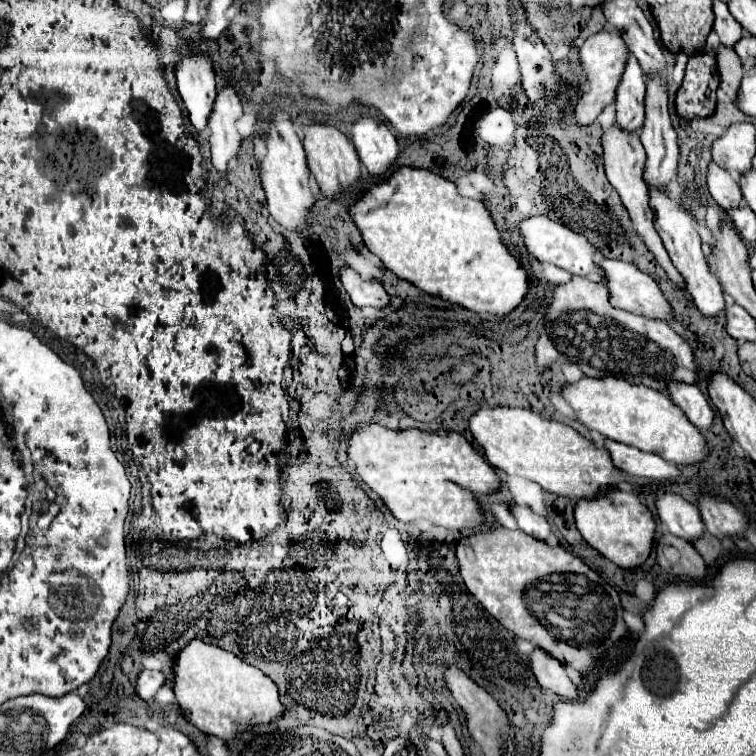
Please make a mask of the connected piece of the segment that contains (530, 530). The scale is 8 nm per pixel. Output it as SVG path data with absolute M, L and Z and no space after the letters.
M512 505L510 509L512 509L512 515L514 515L516 521L518 521L518 527L520 527L524 533L528 533L528 535L532 535L534 539L540 539L540 541L548 541L548 539L550 539L552 529L550 529L550 525L548 525L548 521L546 521L544 517L536 515L536 513L534 513L530 507L526 507L526 505Z

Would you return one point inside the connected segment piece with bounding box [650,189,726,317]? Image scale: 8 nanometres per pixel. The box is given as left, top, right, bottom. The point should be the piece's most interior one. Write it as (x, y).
(674, 224)

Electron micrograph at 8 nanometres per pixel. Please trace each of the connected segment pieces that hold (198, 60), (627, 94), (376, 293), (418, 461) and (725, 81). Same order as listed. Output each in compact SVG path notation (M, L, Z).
M206 55L182 57L176 65L176 79L190 123L198 131L206 131L216 99L216 79L210 59Z
M636 57L628 59L628 67L624 71L624 79L620 81L616 93L616 123L626 133L636 133L642 129L646 111L644 111L646 83L636 63Z
M352 267L340 269L340 279L352 297L352 303L356 307L376 307L384 309L390 303L390 295L384 291L384 287L376 281L364 281L360 273L356 273Z
M366 423L354 431L348 457L354 461L360 479L376 491L386 501L392 515L404 523L424 519L446 529L470 529L456 523L456 513L446 513L454 511L452 507L440 507L440 479L452 481L476 495L500 489L498 473L460 433L440 435L420 429L390 431L382 425Z
M724 45L716 47L716 55L718 55L718 71L720 71L720 89L732 101L736 101L738 89L740 89L740 81L744 77L744 71L742 71L742 65L740 65L740 57L734 53L734 49L728 49Z

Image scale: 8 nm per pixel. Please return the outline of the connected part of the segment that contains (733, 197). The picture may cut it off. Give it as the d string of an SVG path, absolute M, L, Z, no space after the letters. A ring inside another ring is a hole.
M708 165L708 189L716 203L724 209L734 209L742 203L742 191L730 173L724 173L718 165Z

